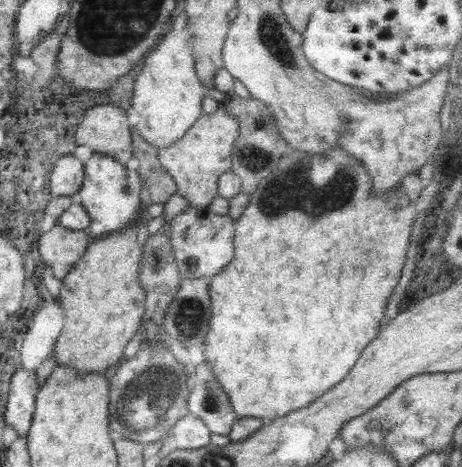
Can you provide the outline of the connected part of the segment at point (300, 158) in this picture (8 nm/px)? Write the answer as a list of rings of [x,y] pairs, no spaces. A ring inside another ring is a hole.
[[[293,149],[288,155],[282,156],[275,170],[266,178],[261,179],[256,191],[250,194],[249,204],[235,224],[234,238],[232,238],[234,259],[228,263],[228,267],[222,273],[214,275],[214,279],[211,278],[209,282],[212,319],[210,319],[210,331],[208,331],[206,347],[204,347],[205,359],[212,365],[214,375],[220,381],[220,387],[230,397],[230,405],[238,418],[255,417],[267,422],[286,416],[291,411],[301,410],[349,375],[350,369],[358,361],[362,350],[378,335],[380,327],[385,322],[386,305],[402,275],[402,269],[406,263],[406,250],[411,240],[412,225],[414,225],[416,214],[422,205],[418,201],[410,201],[407,196],[402,195],[400,192],[402,185],[422,185],[422,181],[417,173],[410,173],[384,195],[373,196],[370,175],[354,157],[350,157],[342,149],[328,151],[326,157],[306,155],[302,151]],[[324,187],[326,187],[326,193],[324,193],[326,201],[330,201],[332,207],[318,207],[318,189],[324,189]]]

